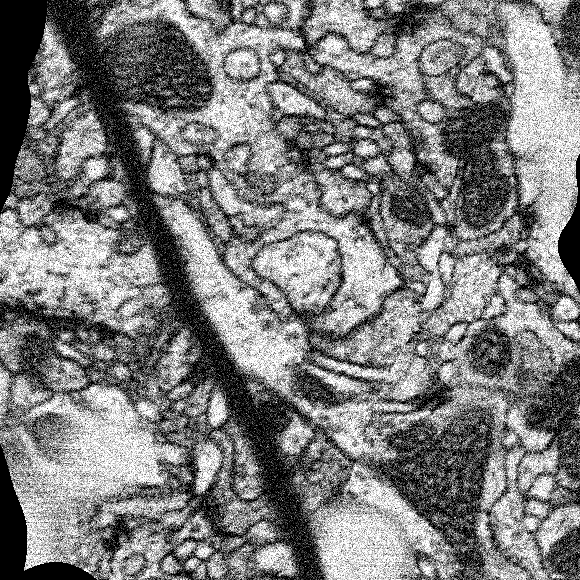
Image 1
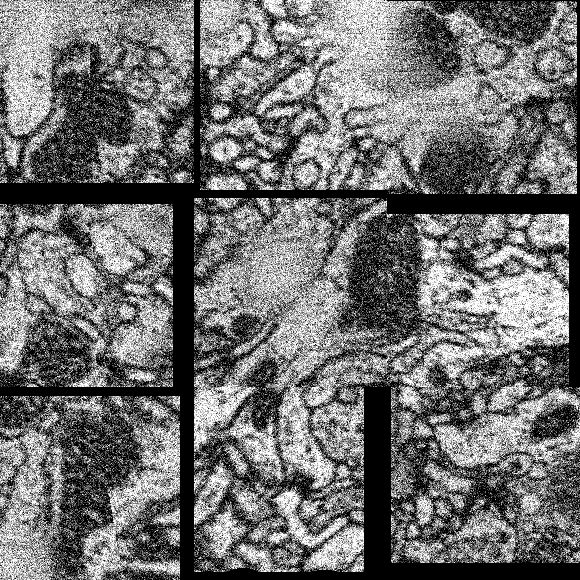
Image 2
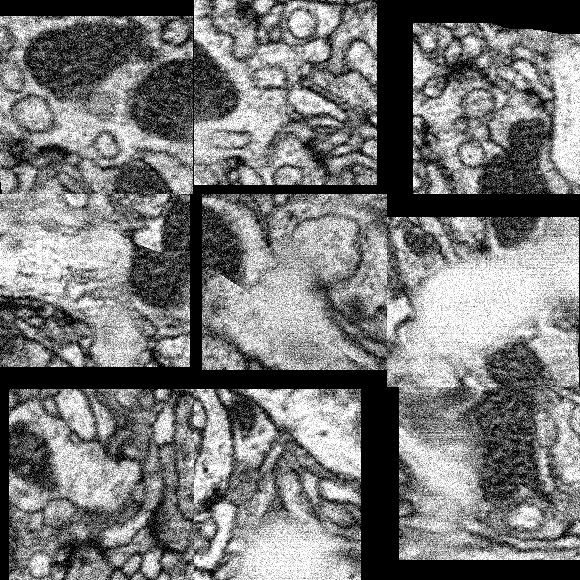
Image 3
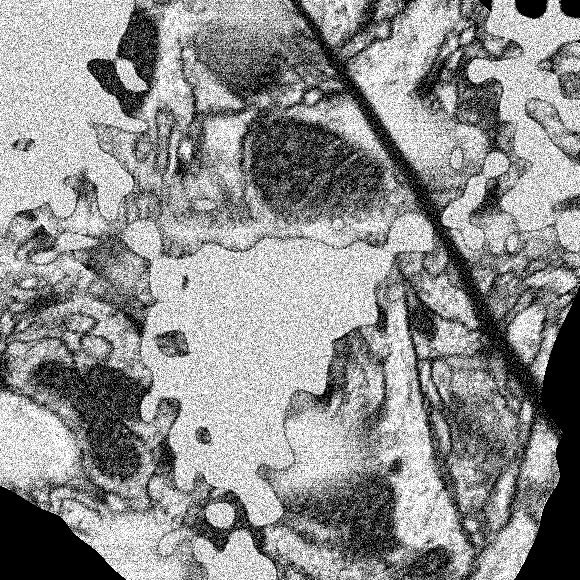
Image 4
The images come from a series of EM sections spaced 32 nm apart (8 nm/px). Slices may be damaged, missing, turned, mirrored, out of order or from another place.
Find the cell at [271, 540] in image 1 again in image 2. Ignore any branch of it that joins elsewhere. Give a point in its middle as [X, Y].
[358, 516]

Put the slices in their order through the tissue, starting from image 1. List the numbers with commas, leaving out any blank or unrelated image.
1, 3, 2, 4

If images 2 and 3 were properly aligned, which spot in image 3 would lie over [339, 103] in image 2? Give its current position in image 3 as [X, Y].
[259, 124]

